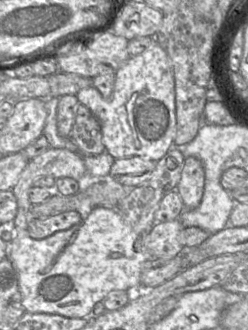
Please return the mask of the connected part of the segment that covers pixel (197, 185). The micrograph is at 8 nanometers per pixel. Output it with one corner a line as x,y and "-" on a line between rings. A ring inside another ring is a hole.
193,156
186,157
176,186
185,209
194,209
200,204
204,180
205,173
201,161

